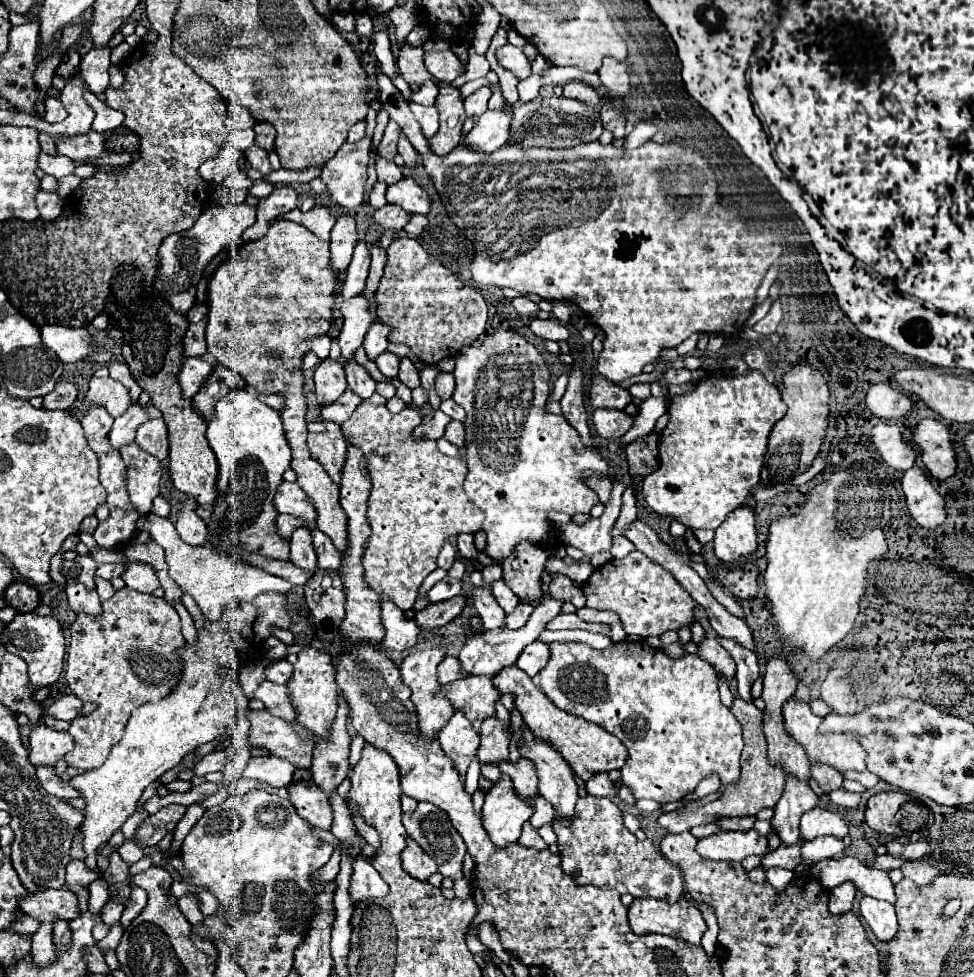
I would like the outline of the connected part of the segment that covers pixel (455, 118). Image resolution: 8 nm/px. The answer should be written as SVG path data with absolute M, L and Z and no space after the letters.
M438 82L438 86L440 94L436 98L436 108L440 112L440 130L430 138L430 150L438 156L446 156L460 144L466 112L456 88L442 82Z

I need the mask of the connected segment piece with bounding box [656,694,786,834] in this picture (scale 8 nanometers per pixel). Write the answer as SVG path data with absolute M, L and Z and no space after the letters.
M734 694L734 702L732 702L730 710L736 716L736 720L740 722L742 736L744 736L744 750L742 750L742 756L740 756L740 780L738 780L738 786L734 786L734 790L726 790L718 800L708 802L708 808L698 808L696 812L688 812L688 814L678 814L678 812L662 814L656 822L666 832L678 834L678 832L692 830L694 826L718 822L722 818L756 816L762 808L774 808L778 798L782 796L784 782L786 782L784 776L786 774L782 774L780 766L770 766L770 762L766 762L766 742L764 742L764 734L762 734L762 712L752 702L742 700L738 694Z

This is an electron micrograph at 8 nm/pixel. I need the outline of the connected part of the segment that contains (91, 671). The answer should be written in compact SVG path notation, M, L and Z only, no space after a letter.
M124 586L122 590L116 590L110 600L102 602L102 610L104 614L100 618L78 614L76 622L70 628L70 646L66 660L68 686L80 700L96 704L96 710L92 714L76 718L68 730L74 738L74 748L64 756L64 760L68 762L68 766L80 770L98 768L106 760L110 746L114 746L114 742L122 738L122 728L128 722L130 712L146 702L160 702L162 698L166 698L174 690L174 686L178 686L178 680L184 670L184 662L178 654L186 648L180 618L164 598L136 592Z

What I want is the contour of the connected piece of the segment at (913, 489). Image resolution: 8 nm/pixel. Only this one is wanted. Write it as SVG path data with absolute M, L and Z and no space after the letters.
M914 466L904 472L902 490L906 496L908 512L918 526L926 530L934 530L946 520L944 498L934 490L928 474L922 468Z

